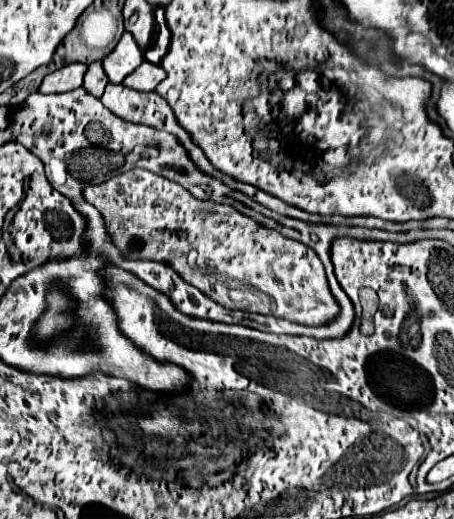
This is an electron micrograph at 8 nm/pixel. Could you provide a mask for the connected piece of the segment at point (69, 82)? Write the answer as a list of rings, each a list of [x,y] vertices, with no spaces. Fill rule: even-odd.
[[[68,64],[52,74],[48,74],[40,86],[42,94],[52,94],[52,92],[70,92],[82,86],[82,78],[86,74],[84,64]]]

